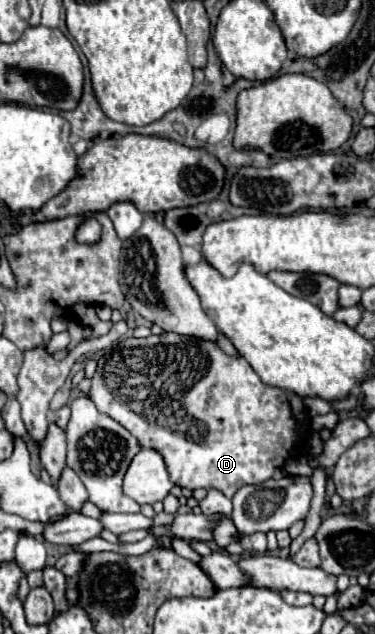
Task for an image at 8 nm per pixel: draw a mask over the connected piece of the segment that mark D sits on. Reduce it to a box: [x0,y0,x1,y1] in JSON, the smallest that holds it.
[89,332,307,498]

